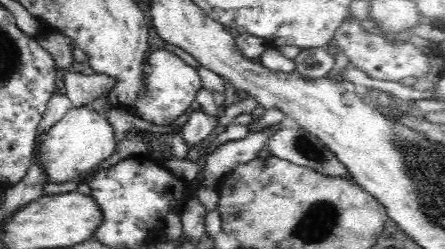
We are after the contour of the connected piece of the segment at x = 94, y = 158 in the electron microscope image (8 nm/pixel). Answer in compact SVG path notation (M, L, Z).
M86 106L71 108L47 133L39 134L39 145L34 148L34 157L48 183L79 181L117 149L113 127L106 116Z

